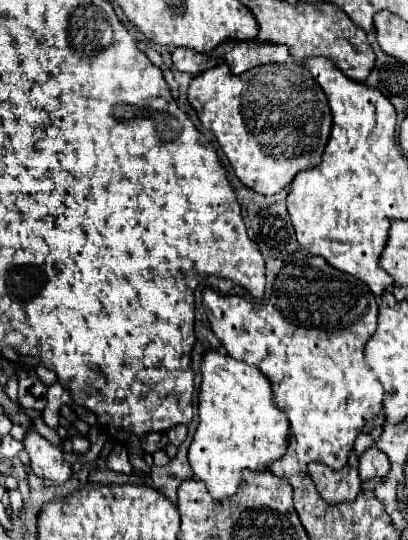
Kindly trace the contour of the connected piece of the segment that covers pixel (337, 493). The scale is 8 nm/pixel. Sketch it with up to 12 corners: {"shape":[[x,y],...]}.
{"shape":[[358,457],[334,471],[310,463],[308,471],[320,497],[328,503],[354,501],[362,481]]}

